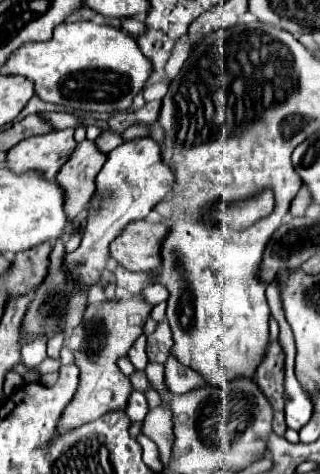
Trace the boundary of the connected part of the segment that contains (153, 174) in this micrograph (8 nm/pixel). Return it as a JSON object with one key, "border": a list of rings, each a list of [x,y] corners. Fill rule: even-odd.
{"border":[[[150,137],[126,141],[122,147],[110,151],[108,161],[96,177],[96,191],[110,191],[110,203],[106,203],[106,207],[102,207],[102,203],[90,203],[100,211],[94,215],[94,219],[90,219],[90,227],[86,227],[86,235],[82,237],[80,247],[64,257],[64,271],[84,289],[96,285],[110,259],[108,245],[124,231],[128,223],[146,219],[148,213],[172,191],[174,181],[174,171],[162,163],[160,147]]]}

